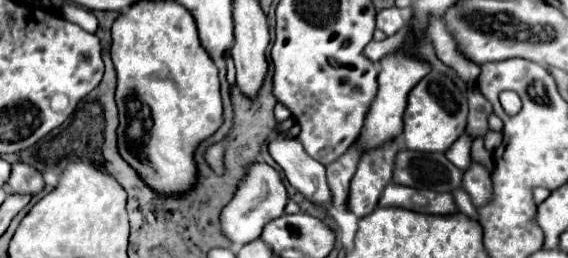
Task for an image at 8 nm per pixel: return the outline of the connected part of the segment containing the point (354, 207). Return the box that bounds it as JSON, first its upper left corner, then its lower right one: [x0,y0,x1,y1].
[348,141,398,217]

